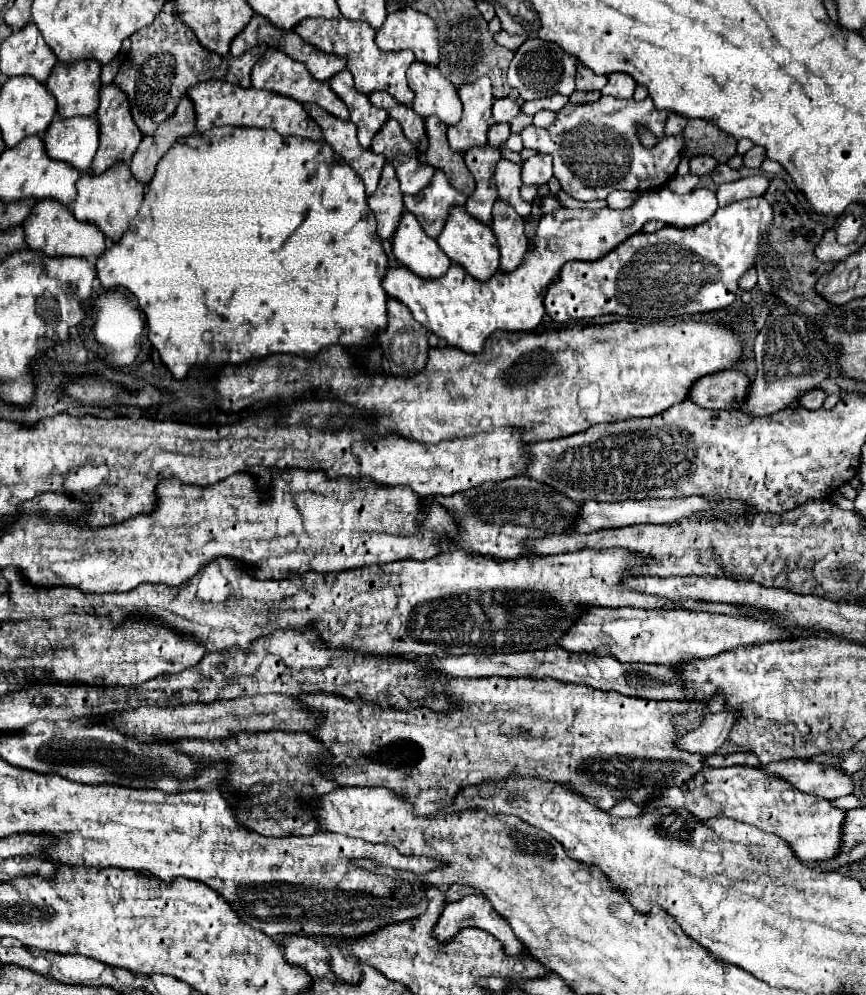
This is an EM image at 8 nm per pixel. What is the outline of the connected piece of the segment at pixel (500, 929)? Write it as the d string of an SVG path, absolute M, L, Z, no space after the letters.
M481 894L465 896L453 904L447 904L437 922L435 936L439 936L439 940L449 940L449 936L455 936L455 932L465 927L476 927L493 934L503 944L507 956L519 956L525 952L525 946L515 938L505 920L491 908L491 904L487 904L487 898Z

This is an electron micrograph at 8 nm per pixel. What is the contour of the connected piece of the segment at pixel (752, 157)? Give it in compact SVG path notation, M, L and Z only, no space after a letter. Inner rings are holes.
M753 146L745 156L743 156L743 164L747 168L759 168L763 162L763 148L759 146Z

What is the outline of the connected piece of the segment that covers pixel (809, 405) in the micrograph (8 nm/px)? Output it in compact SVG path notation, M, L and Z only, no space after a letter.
M813 390L813 392L807 392L799 398L799 406L805 410L817 410L817 408L821 408L823 400L825 400L825 392Z

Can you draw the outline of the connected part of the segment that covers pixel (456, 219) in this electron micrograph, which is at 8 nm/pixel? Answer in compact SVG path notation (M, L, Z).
M461 206L451 208L449 218L443 226L443 232L437 238L437 244L441 250L459 266L463 266L473 278L487 280L487 276L493 276L499 266L499 248L497 248L497 238L493 236L493 230L489 224L479 222L477 218L471 218L469 212Z

